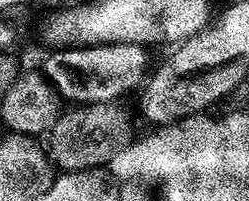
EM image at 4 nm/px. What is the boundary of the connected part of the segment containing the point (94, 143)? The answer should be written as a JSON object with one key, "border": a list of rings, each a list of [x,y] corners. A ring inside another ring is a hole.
{"border":[[[116,102],[107,104],[91,103],[73,112],[62,114],[53,130],[48,132],[47,151],[52,162],[62,172],[95,171],[112,164],[112,161],[131,142],[133,127],[129,115]]]}

